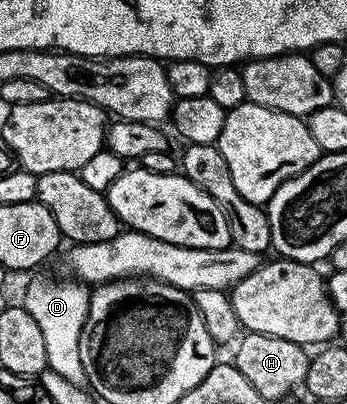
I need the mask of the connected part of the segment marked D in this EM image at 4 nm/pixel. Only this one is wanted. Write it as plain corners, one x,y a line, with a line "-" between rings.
35,278
27,286
21,298
21,304
33,316
45,339
45,356
47,370
50,373
69,380
69,384
86,387
87,377
81,364
81,328
85,328
85,316
89,312
91,290
78,281
46,282
43,278

